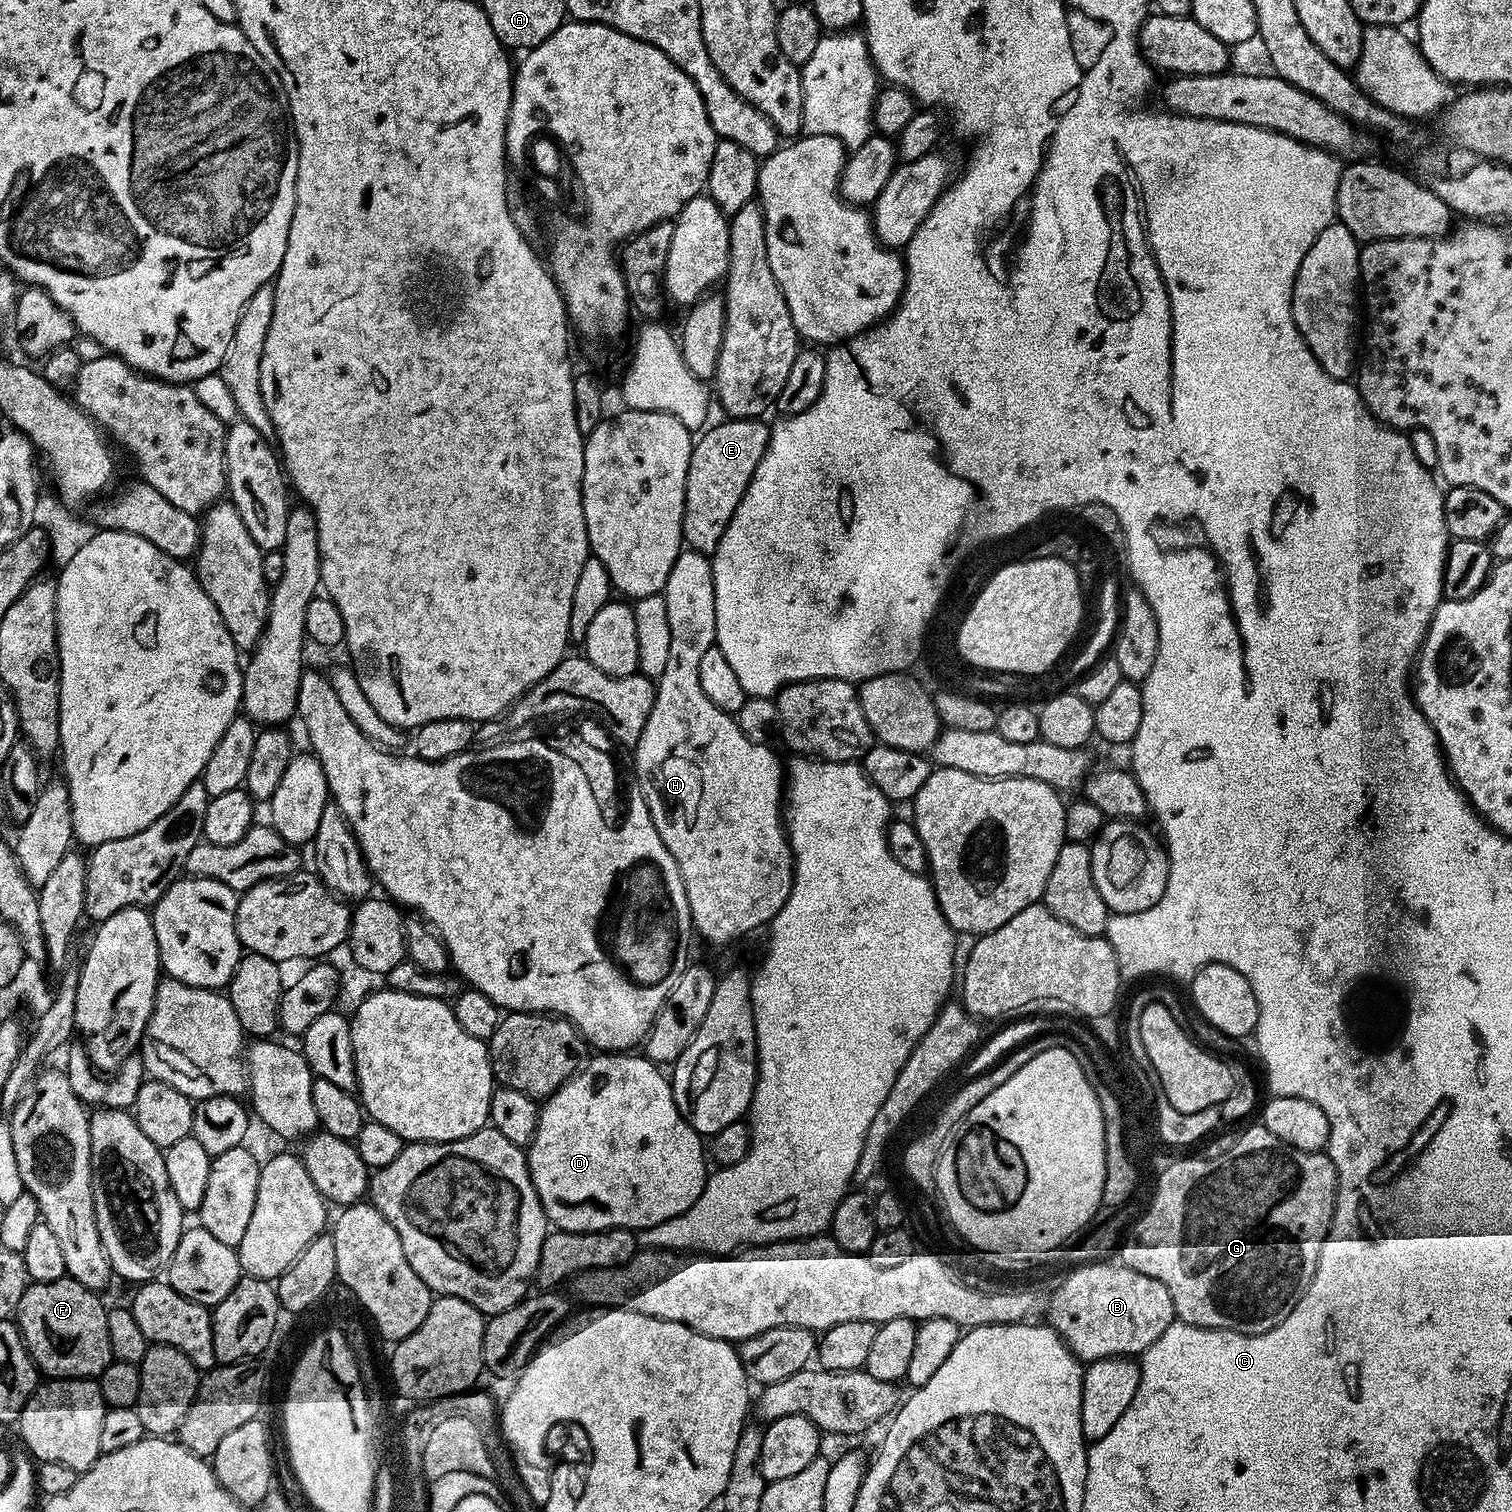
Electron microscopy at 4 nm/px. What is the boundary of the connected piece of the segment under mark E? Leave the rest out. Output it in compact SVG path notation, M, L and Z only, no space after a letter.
M728 418L725 421L717 428L709 427L703 433L705 436L695 441L692 449L684 487L682 534L684 544L693 552L711 554L714 546L720 544L722 530L728 528L730 514L736 512L738 498L744 496L746 482L752 480L768 448L769 425L760 424L764 422L756 418Z

